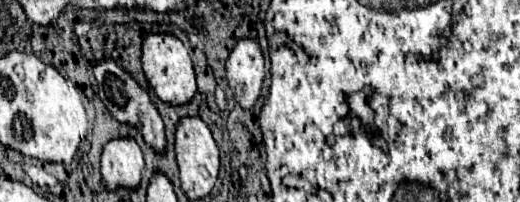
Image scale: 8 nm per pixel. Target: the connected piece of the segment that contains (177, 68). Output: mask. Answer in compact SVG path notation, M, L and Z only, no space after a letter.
M147 34L143 40L143 54L141 54L141 62L143 62L143 72L151 84L151 88L157 92L157 96L163 102L169 104L187 104L195 90L195 72L193 72L193 64L189 58L189 52L185 48L185 44L171 34Z

